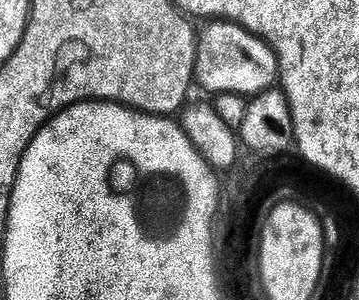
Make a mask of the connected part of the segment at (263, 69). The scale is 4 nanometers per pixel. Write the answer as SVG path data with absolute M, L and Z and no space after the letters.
M212 21L205 31L201 30L198 35L198 50L196 53L196 78L206 90L212 91L213 96L225 95L226 93L238 93L245 97L261 95L264 91L273 90L277 86L280 73L280 62L277 61L272 48L264 40L240 26L238 23L227 21Z

